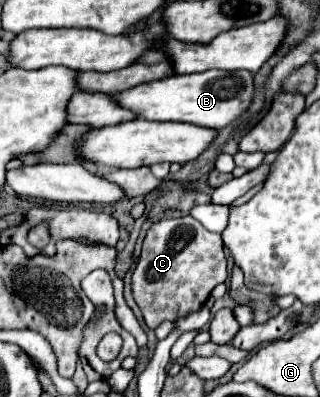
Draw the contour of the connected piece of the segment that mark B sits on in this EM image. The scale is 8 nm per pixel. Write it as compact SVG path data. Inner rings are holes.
M211 69L205 73L191 75L171 75L159 81L141 83L141 87L131 87L113 95L113 101L129 109L135 117L147 121L175 121L193 123L201 127L221 129L227 127L235 117L239 117L251 103L253 97L253 73L249 71L221 71Z

